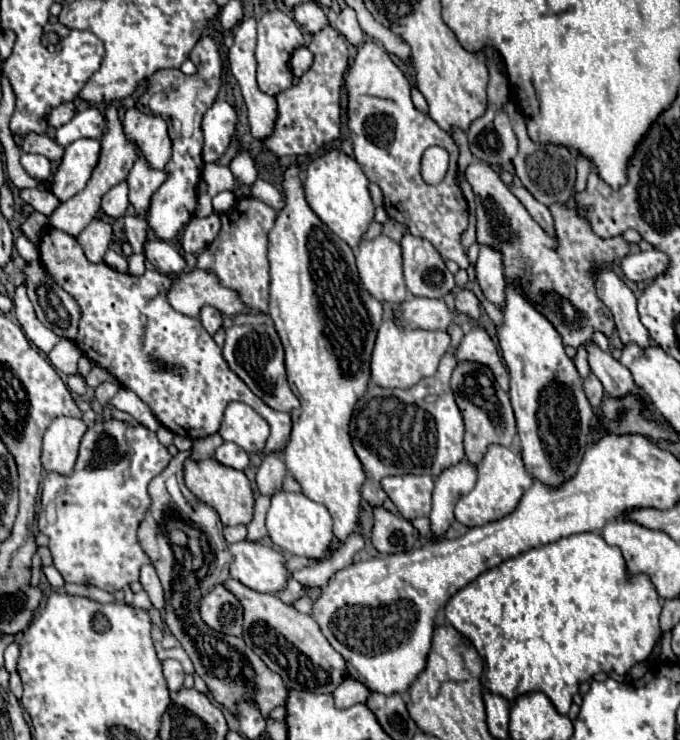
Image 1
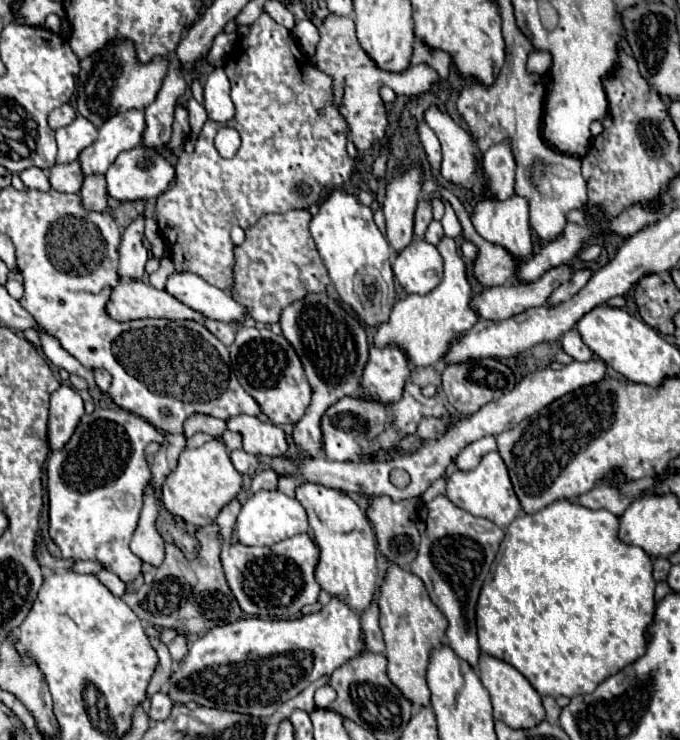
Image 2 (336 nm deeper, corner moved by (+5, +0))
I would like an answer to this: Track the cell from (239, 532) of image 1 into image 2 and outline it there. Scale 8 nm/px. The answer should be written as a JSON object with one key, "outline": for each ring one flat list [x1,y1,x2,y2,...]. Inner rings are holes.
{"outline":[[235,498,235,500,231,500,221,512,219,512,219,516,217,516,217,524,219,524,219,528,221,528,221,536,225,536,225,542,229,542,231,540,231,534,233,534,233,524,235,524,235,520,237,520,237,512,241,510,241,504,239,504,239,500]]}

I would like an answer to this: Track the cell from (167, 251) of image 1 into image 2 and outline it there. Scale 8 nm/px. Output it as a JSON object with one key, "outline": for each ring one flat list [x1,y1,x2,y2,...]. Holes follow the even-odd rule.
{"outline":[[175,272,167,280,167,292,209,320,227,324,245,322,247,310,231,296,229,290,213,288,211,284,205,284,205,280,189,272]]}

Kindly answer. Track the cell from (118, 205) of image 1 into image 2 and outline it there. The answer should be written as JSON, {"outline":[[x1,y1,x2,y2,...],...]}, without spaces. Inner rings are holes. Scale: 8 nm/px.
{"outline":[[139,144,127,152,121,152,117,160,111,164,111,168,105,174,107,178,107,190,109,196,115,200,139,200,139,198,155,198,165,188,169,188,169,182,175,178,175,166,165,156,165,152,147,148,145,144]]}

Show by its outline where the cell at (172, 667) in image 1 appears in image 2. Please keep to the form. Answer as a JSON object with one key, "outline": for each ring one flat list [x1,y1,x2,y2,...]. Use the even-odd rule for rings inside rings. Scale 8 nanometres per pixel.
{"outline":[[157,692,155,696,151,696,151,708,149,708,149,720,153,722,161,722,169,716,173,704,169,700,169,696,165,696,165,692]]}

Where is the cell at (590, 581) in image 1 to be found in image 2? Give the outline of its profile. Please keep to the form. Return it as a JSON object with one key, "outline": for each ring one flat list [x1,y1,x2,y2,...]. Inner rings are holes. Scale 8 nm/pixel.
{"outline":[[557,500,553,504,549,504,547,508,539,510,537,514,523,514,517,516,507,532,505,538,499,546,497,552,497,560,493,564,493,570,489,572,483,590,479,594,479,602,477,602,477,634,479,634,479,646,481,652,491,654,499,660,505,660,507,664,515,666,529,682,531,686,541,694,541,696,577,696,577,694,589,694,593,692,605,678,613,676,613,672,619,672,621,668,625,668,625,664,631,664,633,660,637,660,637,656,645,654,645,646,647,646,647,638,643,636,649,628,649,624,653,622,655,616,655,580,653,580,653,564,651,558,645,554,643,548,637,546,629,546,625,542,619,540,619,518,615,514,611,514,609,510,601,508,601,510,591,510,585,508,581,504,569,502,569,500]]}

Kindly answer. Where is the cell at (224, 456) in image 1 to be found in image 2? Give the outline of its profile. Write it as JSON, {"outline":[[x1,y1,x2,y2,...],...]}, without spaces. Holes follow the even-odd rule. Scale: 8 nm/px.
{"outline":[[233,450,231,462,241,474,249,474,249,476,253,476,257,472,257,466,259,466,259,460,253,454,247,454,245,450]]}

